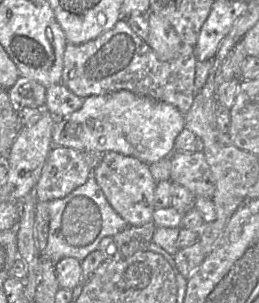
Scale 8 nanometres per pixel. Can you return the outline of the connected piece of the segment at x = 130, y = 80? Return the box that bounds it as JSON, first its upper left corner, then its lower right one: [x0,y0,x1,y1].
[61,18,197,116]

